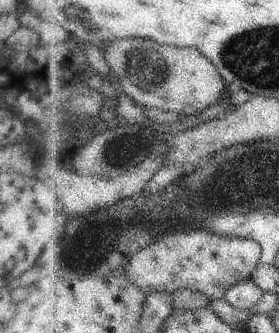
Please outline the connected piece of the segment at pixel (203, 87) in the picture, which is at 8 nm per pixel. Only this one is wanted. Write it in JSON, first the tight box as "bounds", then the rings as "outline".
{"bounds":[104,38,228,116],"outline":[[[117,38],[104,49],[104,57],[119,79],[120,87],[145,108],[175,111],[186,116],[218,105],[228,87],[223,73],[200,51],[162,45],[144,38]]]}

